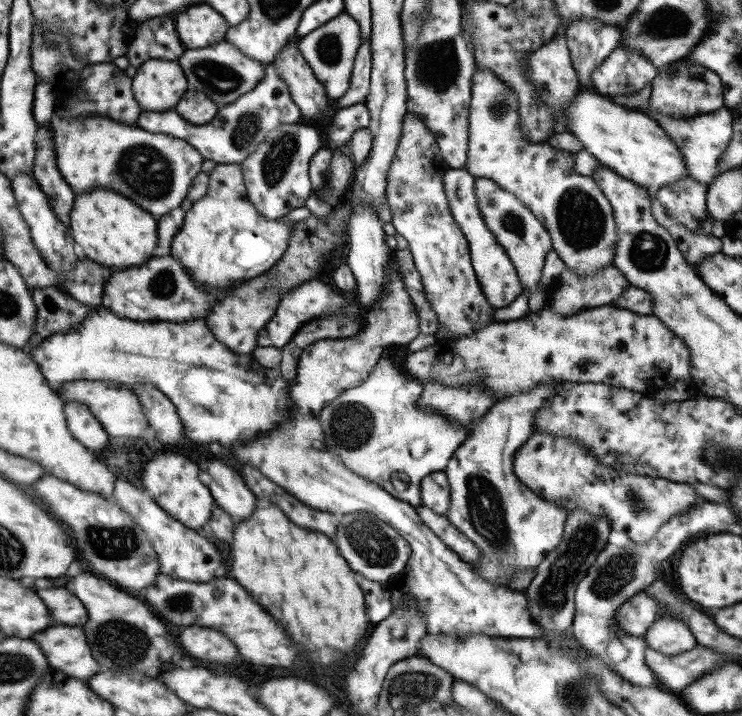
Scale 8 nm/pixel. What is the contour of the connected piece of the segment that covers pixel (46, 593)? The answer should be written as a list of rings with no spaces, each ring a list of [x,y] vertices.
[[[63,588],[37,590],[37,596],[43,600],[43,604],[49,610],[51,620],[57,622],[57,624],[75,626],[75,624],[83,624],[85,618],[87,618],[87,613],[85,612],[85,608],[81,606],[81,602],[77,598],[73,598]]]

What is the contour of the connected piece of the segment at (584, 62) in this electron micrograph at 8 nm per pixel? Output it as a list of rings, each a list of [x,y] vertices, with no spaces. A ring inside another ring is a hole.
[[[583,17],[569,23],[564,31],[569,60],[579,81],[579,89],[590,86],[591,73],[618,46],[620,27]]]

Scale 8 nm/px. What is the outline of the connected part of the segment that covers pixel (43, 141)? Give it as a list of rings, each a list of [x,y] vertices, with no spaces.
[[[38,126],[33,162],[31,174],[33,180],[47,197],[53,214],[70,232],[69,213],[72,209],[74,194],[57,170],[55,150],[53,150],[50,129],[47,126]]]

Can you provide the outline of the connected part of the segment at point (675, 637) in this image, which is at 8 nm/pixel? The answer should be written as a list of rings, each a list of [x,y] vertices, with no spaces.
[[[665,615],[658,616],[641,636],[646,648],[665,656],[675,656],[691,650],[695,646],[695,638],[687,626],[681,624],[677,618],[663,616]]]

